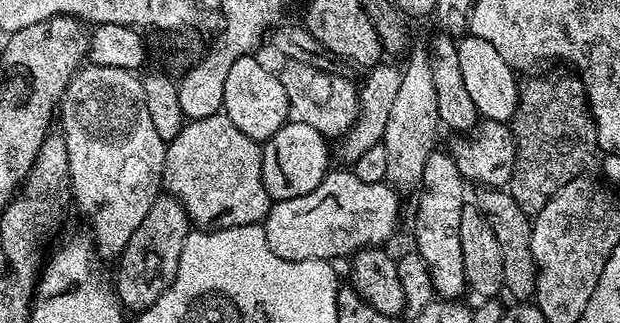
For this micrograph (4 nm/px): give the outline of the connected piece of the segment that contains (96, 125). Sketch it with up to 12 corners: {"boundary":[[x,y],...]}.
{"boundary":[[85,65],[58,107],[101,259],[161,197],[167,145],[131,70]]}

